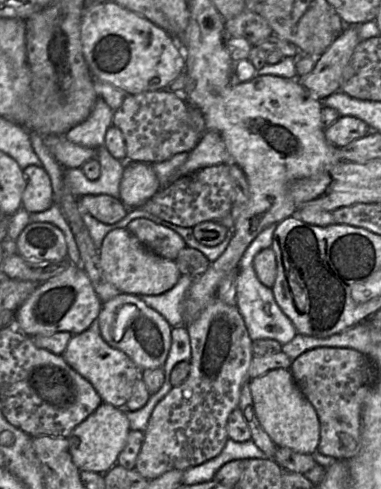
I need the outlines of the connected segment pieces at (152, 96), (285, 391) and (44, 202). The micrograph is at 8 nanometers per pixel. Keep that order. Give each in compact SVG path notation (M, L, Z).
M170 91L126 95L123 104L114 111L113 126L123 134L129 161L163 162L178 153L189 153L201 138L193 125L186 101Z
M273 369L251 379L250 390L258 421L277 447L287 447L302 454L312 454L317 450L319 419L316 410L295 383L290 369Z
M30 165L23 169L26 187L21 209L29 213L42 212L54 204L51 179L43 166Z

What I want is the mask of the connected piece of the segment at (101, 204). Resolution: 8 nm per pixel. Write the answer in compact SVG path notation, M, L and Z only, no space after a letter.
M104 194L81 196L78 198L78 204L104 224L121 221L129 210L119 198Z

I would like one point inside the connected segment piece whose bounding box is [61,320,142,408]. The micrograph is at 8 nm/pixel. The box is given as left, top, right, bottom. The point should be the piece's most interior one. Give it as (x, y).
(112, 373)

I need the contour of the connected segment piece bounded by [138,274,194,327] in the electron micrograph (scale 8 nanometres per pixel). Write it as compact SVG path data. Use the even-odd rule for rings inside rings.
M181 274L177 283L159 295L138 295L149 307L159 312L171 327L184 326L183 303L194 278Z

